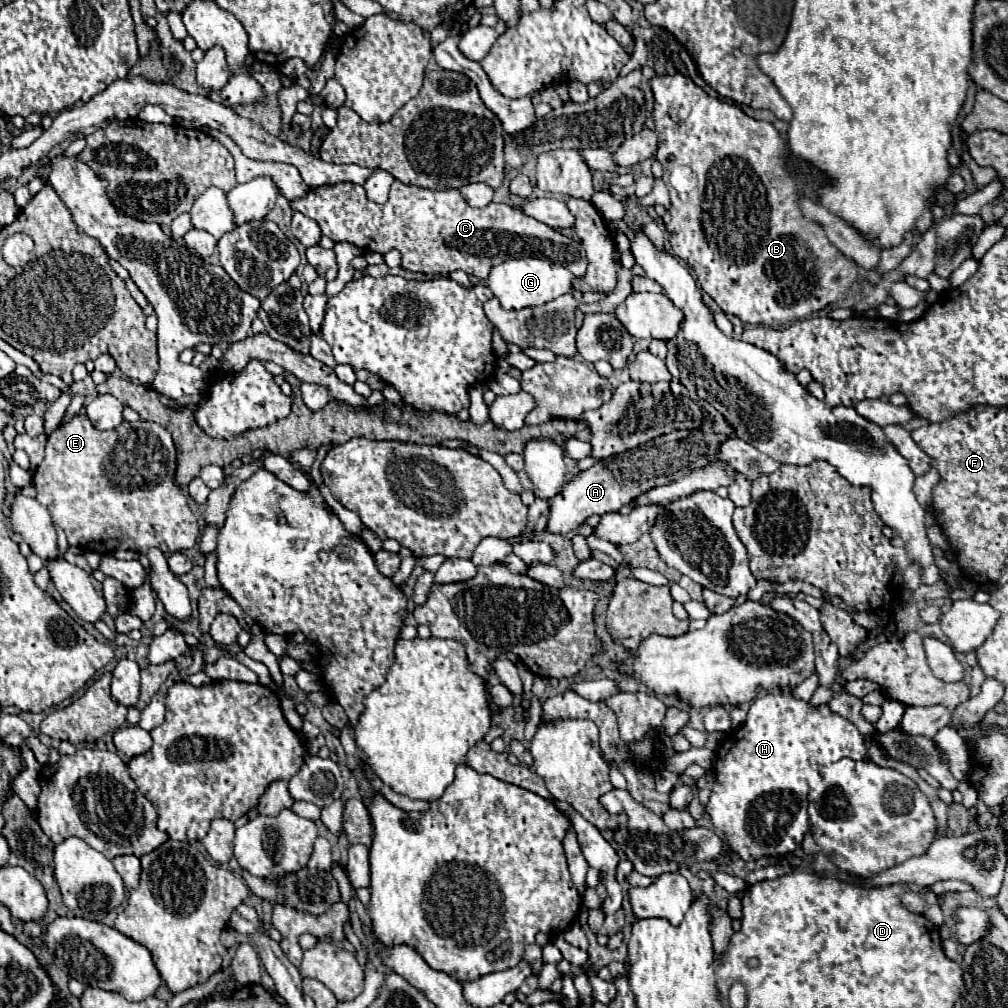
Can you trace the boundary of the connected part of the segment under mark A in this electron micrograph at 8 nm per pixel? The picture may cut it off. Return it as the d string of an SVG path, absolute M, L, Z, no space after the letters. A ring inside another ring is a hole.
M677 430L659 438L653 438L629 452L611 456L609 460L599 460L593 468L579 472L551 502L549 502L549 520L547 532L567 534L579 528L593 514L617 512L621 506L629 504L641 492L649 488L675 482L689 474L693 468L703 468L717 458L719 444L727 436L721 434L703 434L701 430ZM633 482L639 490L633 492Z

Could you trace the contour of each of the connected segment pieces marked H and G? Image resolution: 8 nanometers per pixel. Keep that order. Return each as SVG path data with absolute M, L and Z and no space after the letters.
M791 694L759 696L747 712L747 722L729 732L717 750L715 784L705 810L729 848L745 862L791 854L809 830L807 794L811 790L811 780L821 780L821 764L835 762L839 758L863 760L865 756L867 748L859 730L843 716L833 714L827 704L813 708L809 702L795 700Z
M513 258L499 264L497 268L491 268L487 286L505 310L521 310L527 306L541 306L559 298L561 294L567 294L571 290L571 280L573 274L561 264L553 264L549 260L539 258Z

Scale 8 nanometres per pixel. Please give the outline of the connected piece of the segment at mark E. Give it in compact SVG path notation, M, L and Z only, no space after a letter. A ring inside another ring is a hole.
M77 414L69 420L63 420L61 426L47 438L47 446L45 446L45 458L43 462L37 466L35 470L35 478L33 484L37 488L37 500L51 512L53 524L63 528L67 534L67 540L71 546L77 546L85 552L97 552L97 554L113 554L117 550L133 550L137 554L147 554L149 548L159 548L163 550L163 554L171 554L171 552L179 552L179 550L187 550L193 548L199 536L199 526L197 526L197 518L193 516L187 496L181 492L181 488L175 484L175 470L177 470L177 452L175 452L175 444L171 434L155 424L155 422L145 422L145 420L137 420L137 422L123 422L119 428L115 430L95 430L93 424L87 420L85 414Z

